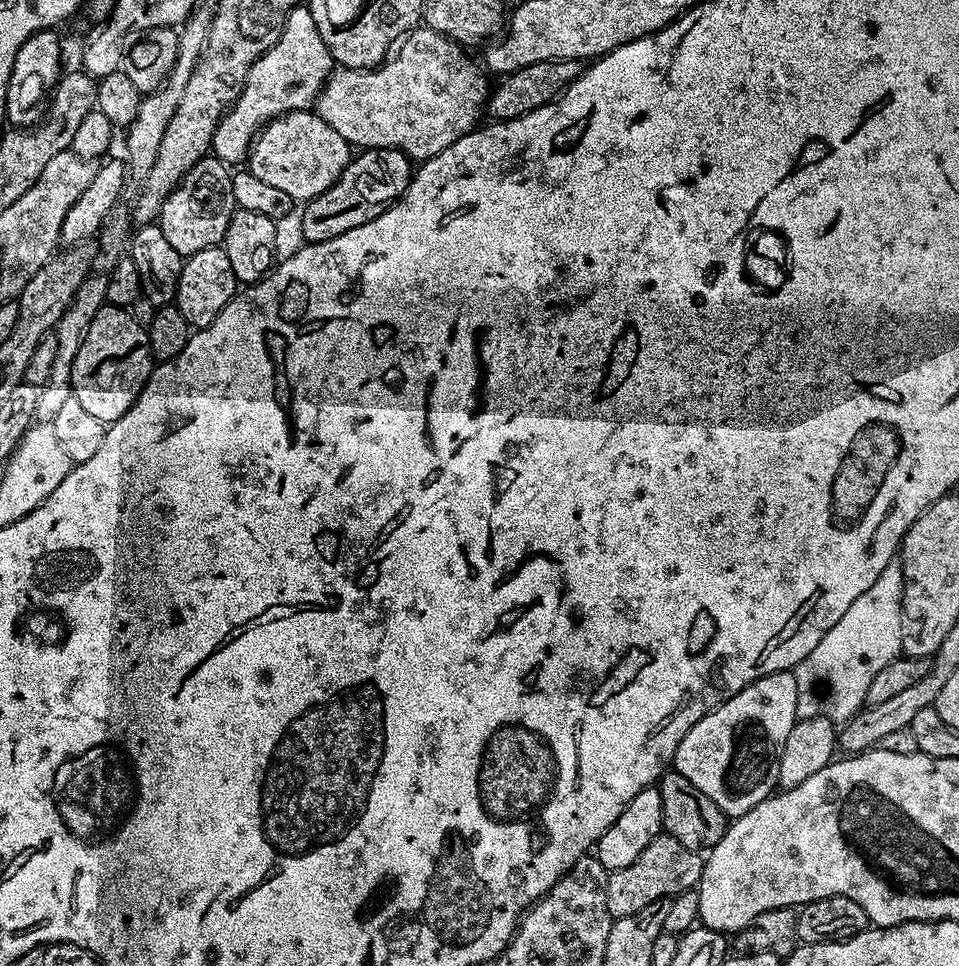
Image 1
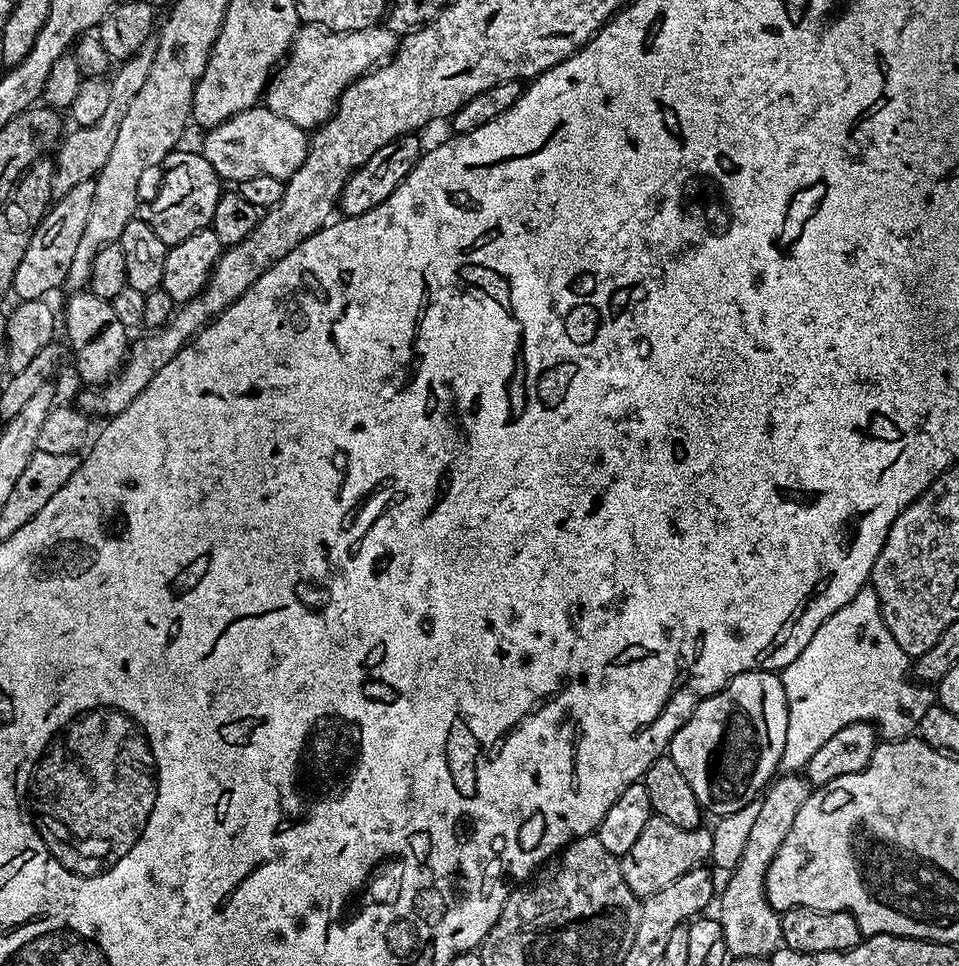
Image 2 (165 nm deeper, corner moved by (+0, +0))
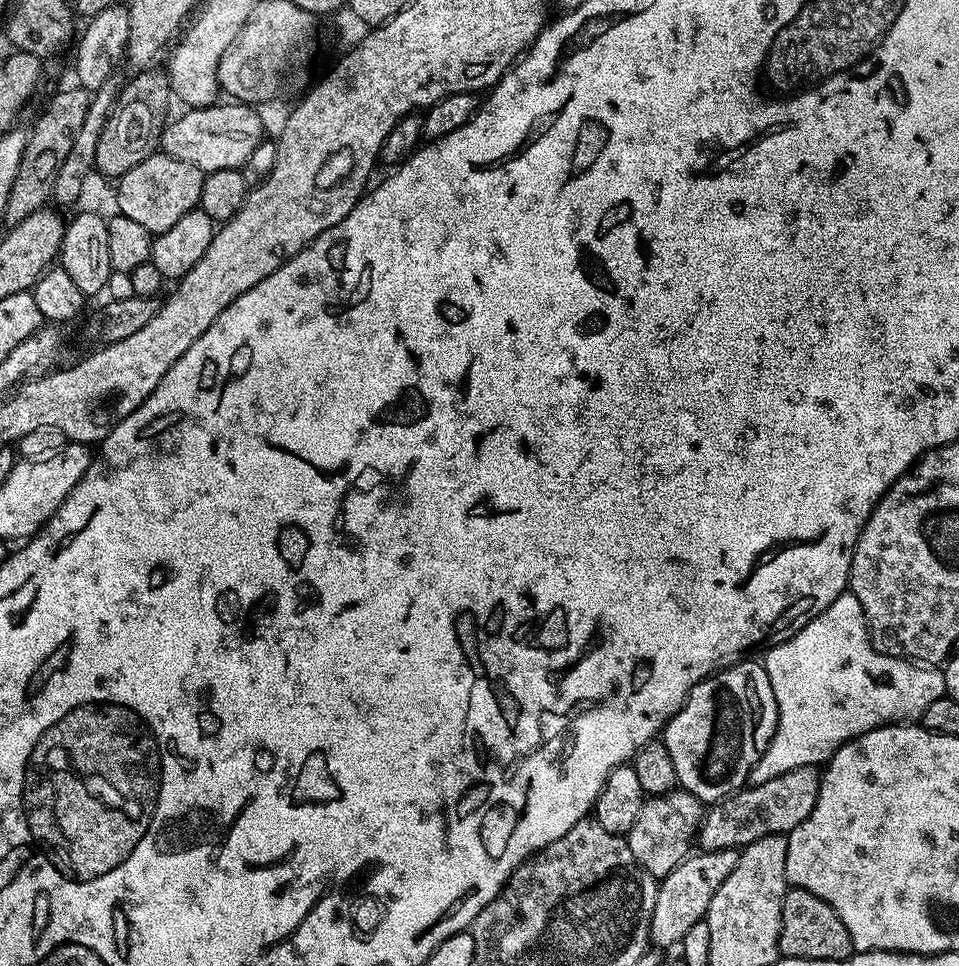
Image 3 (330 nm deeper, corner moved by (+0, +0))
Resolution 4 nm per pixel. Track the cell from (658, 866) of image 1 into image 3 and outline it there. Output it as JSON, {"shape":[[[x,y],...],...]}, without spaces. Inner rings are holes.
{"shape":[[[673,790],[661,796],[649,796],[645,799],[634,826],[627,834],[628,849],[632,859],[647,875],[663,878],[670,874],[690,855],[688,847],[694,844],[698,836],[701,820],[704,819],[705,805],[694,794],[683,790]]]}

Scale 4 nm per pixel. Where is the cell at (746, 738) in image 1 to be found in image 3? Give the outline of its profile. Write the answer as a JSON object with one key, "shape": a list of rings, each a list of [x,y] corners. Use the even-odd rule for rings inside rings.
{"shape":[[[744,658],[728,668],[721,668],[712,676],[707,676],[694,686],[688,700],[668,721],[663,733],[664,744],[674,758],[674,770],[679,787],[694,794],[701,802],[725,800],[733,792],[739,792],[748,784],[750,770],[762,758],[770,738],[774,738],[776,724],[780,720],[774,690],[766,674],[763,663]]]}

